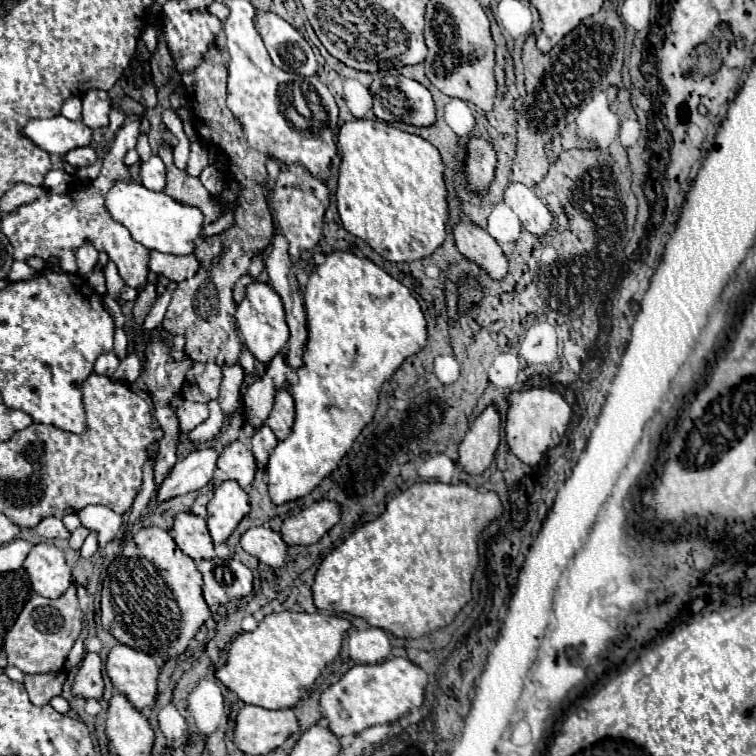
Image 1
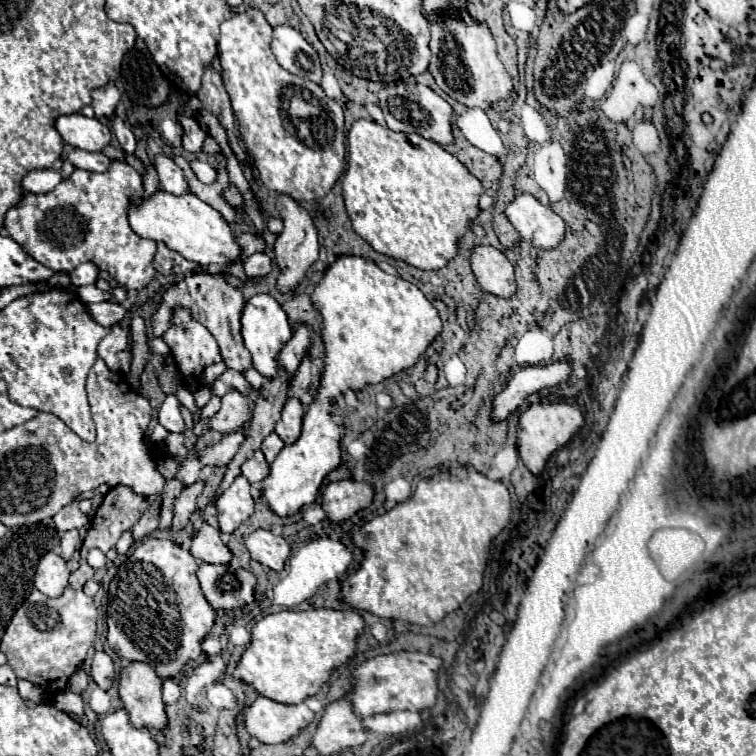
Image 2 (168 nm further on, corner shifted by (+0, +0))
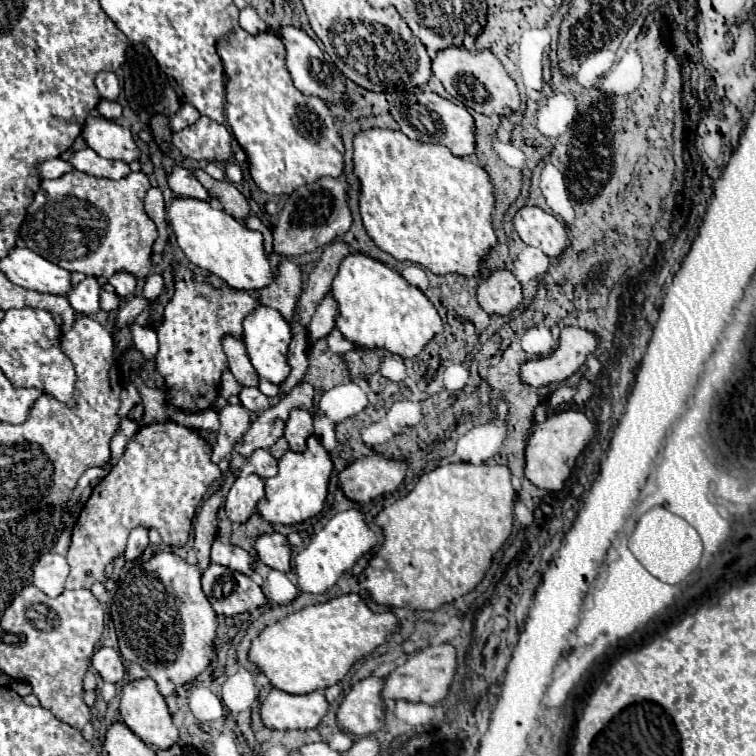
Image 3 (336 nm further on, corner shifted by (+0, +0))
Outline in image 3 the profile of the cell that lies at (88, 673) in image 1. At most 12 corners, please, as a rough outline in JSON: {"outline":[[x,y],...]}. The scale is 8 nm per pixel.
{"outline":[[102,646],[92,666],[104,682],[124,678],[124,666],[114,648]]}

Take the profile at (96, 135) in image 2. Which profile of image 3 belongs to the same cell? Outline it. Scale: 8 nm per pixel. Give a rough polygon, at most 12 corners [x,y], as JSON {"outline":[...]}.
{"outline":[[88,116],[82,140],[102,158],[140,158],[134,136],[102,116]]}

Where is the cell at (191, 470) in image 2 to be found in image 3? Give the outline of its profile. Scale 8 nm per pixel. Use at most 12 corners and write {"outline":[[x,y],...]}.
{"outline":[[242,404],[218,410],[218,442],[212,462],[230,456],[234,442],[250,428],[250,410]]}

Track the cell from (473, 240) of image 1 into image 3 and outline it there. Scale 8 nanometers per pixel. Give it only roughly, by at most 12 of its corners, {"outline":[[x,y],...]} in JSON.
{"outline":[[494,270],[476,298],[488,314],[510,314],[522,302],[510,270]]}

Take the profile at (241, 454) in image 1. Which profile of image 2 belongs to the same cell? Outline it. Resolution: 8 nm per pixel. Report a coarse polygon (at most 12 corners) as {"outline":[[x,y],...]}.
{"outline":[[256,450],[242,464],[242,476],[260,482],[270,474],[270,466]]}

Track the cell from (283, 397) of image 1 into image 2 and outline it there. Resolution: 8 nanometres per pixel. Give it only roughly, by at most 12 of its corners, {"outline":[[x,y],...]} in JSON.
{"outline":[[288,398],[276,434],[294,444],[302,432],[304,408]]}

